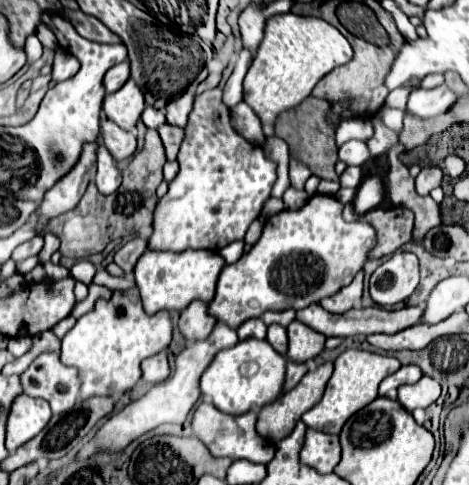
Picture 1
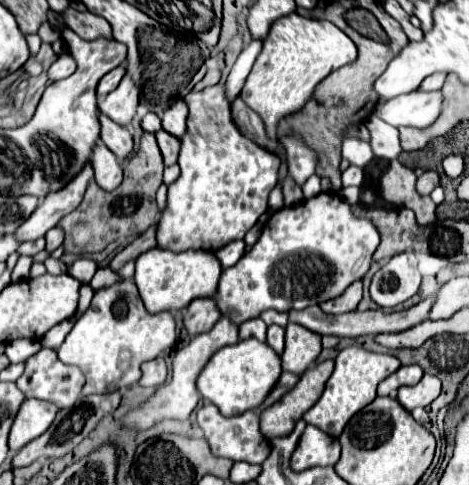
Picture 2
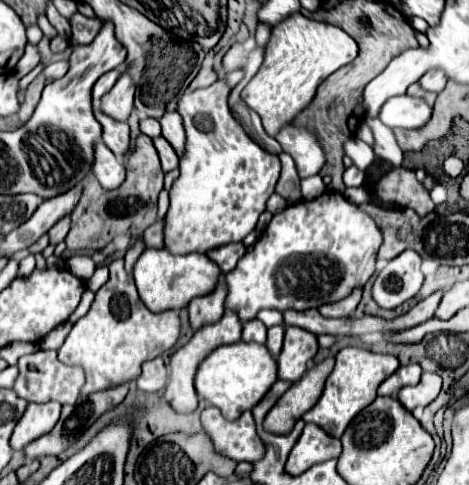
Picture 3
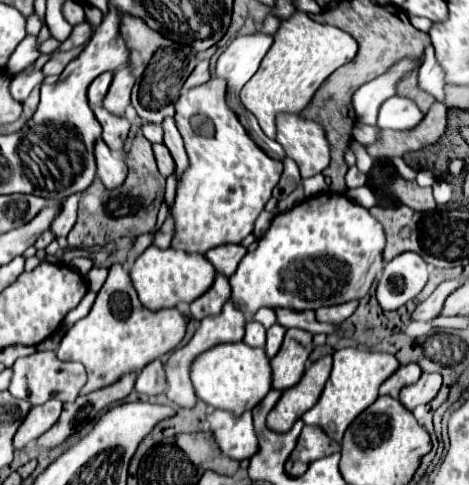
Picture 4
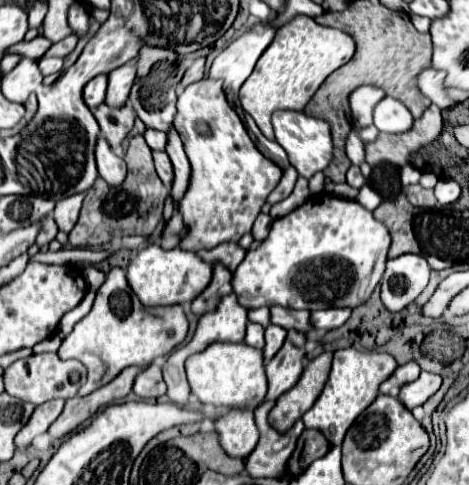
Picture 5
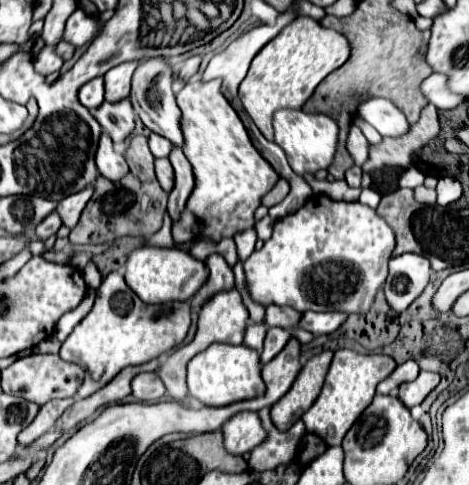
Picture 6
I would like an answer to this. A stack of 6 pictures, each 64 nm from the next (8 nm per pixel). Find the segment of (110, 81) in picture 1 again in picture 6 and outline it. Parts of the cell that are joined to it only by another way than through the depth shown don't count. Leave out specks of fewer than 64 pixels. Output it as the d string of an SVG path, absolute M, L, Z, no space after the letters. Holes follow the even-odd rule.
M94 78L92 82L86 82L82 88L80 88L80 94L78 94L80 102L92 110L92 108L98 108L102 102L104 102L104 78Z

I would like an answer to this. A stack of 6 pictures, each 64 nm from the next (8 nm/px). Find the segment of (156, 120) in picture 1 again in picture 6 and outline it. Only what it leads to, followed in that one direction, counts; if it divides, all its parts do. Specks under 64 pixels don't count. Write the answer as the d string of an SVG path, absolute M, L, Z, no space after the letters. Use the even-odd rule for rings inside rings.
M154 132L148 136L148 146L156 158L166 158L168 152L172 150L172 142L160 134L154 134Z

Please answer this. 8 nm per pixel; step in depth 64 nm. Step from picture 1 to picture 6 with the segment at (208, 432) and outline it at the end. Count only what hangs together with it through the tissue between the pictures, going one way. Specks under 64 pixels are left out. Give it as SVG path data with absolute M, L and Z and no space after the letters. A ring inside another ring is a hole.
M238 412L222 426L224 446L230 454L246 454L264 441L266 431L260 426L256 412Z

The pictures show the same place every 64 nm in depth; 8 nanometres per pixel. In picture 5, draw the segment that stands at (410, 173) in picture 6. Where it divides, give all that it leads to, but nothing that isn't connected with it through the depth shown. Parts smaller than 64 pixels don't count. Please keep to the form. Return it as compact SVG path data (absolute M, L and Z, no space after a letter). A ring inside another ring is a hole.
M406 164L406 166L400 168L400 180L402 180L404 186L408 186L408 184L416 184L416 182L420 180L420 172L418 172L414 166Z

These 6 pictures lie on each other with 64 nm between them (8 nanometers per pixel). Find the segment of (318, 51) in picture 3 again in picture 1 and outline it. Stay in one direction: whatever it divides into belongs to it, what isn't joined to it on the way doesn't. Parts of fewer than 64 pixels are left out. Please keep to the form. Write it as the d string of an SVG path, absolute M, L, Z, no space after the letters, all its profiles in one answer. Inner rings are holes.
M276 14L266 20L264 40L258 46L256 60L244 78L244 102L258 114L264 134L274 136L274 120L284 108L308 98L316 82L336 66L352 58L350 42L326 20L314 16Z

